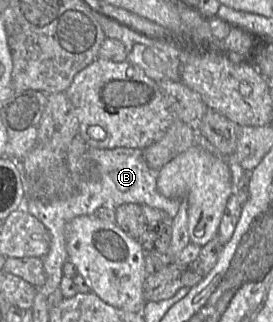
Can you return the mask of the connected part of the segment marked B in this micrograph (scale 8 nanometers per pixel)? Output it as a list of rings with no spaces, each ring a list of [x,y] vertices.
[[[89,147],[87,149],[87,154],[89,157],[89,166],[87,167],[87,169],[84,171],[84,173],[81,176],[80,182],[78,184],[78,187],[76,188],[76,191],[69,197],[65,198],[65,199],[60,199],[60,200],[55,200],[55,201],[51,201],[51,202],[44,202],[44,201],[40,201],[37,199],[31,199],[31,198],[25,198],[24,200],[24,204],[23,207],[34,217],[36,217],[48,230],[49,234],[50,234],[50,249],[49,252],[47,253],[47,255],[45,255],[44,257],[42,257],[42,261],[43,261],[43,267],[44,267],[44,271],[46,274],[46,283],[44,284],[43,287],[41,288],[37,288],[37,289],[42,289],[43,292],[45,293],[46,296],[48,296],[49,294],[51,294],[53,291],[55,291],[58,287],[60,287],[60,282],[61,279],[63,277],[63,265],[65,264],[66,261],[68,261],[68,253],[67,253],[67,249],[66,249],[66,236],[65,236],[65,226],[66,224],[72,220],[73,218],[77,217],[77,216],[93,216],[94,212],[96,209],[100,208],[100,207],[105,207],[105,208],[109,208],[109,209],[113,209],[115,210],[118,206],[122,205],[122,204],[127,204],[127,203],[135,203],[135,204],[139,204],[139,205],[147,205],[153,208],[157,208],[160,209],[162,211],[164,211],[169,219],[173,219],[175,217],[175,215],[178,212],[181,200],[180,199],[175,199],[175,198],[167,198],[165,196],[163,196],[162,194],[159,193],[159,191],[157,190],[157,173],[158,171],[151,169],[143,156],[143,149],[139,149],[139,148],[126,148],[126,147],[117,147],[117,148],[112,148],[112,149],[97,149],[97,148],[93,148],[93,147]]]

